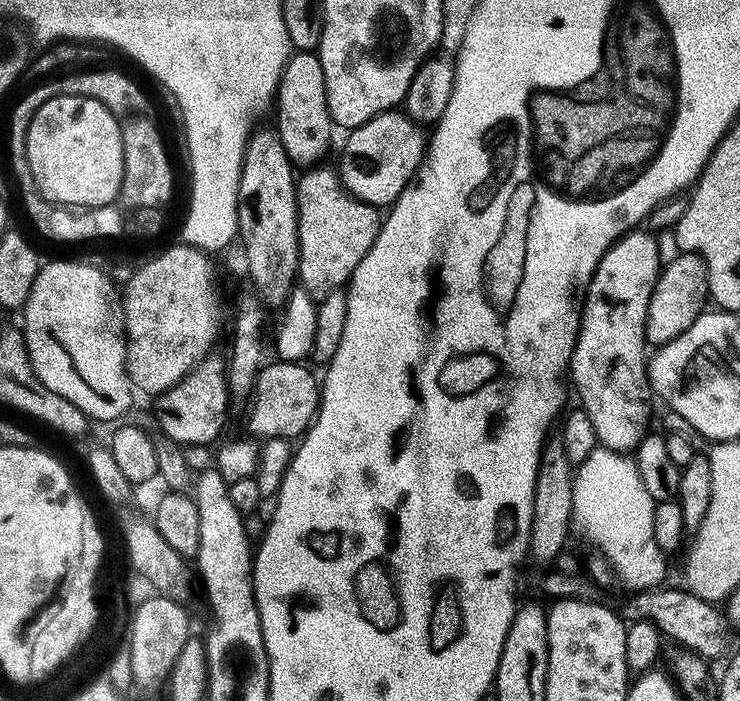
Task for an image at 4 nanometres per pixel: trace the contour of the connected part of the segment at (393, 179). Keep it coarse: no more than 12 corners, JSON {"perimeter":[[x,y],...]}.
{"perimeter":[[403,110],[344,137],[338,175],[391,206],[416,179],[426,132]]}

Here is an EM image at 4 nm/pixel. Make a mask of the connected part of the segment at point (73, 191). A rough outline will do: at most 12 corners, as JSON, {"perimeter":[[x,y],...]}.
{"perimeter":[[50,98],[24,134],[45,200],[101,208],[124,181],[108,104]]}

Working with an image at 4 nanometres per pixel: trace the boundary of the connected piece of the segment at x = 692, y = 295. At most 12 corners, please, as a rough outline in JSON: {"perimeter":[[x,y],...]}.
{"perimeter":[[680,252],[648,307],[649,345],[678,340],[705,311],[708,267]]}

